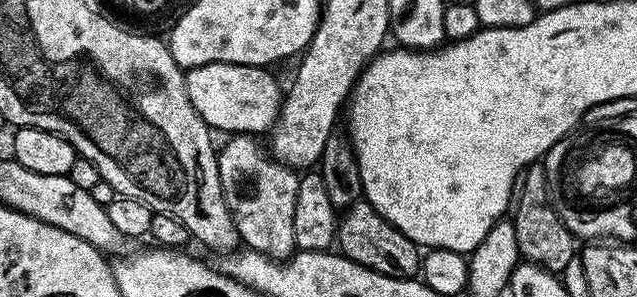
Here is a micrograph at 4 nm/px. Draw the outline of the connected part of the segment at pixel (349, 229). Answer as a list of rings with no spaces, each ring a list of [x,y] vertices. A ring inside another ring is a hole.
[[[364,201],[353,203],[340,212],[336,242],[339,244],[340,254],[387,277],[411,279],[423,267],[423,255],[417,244],[410,241],[399,229],[395,229],[395,225],[387,222],[371,204]]]

